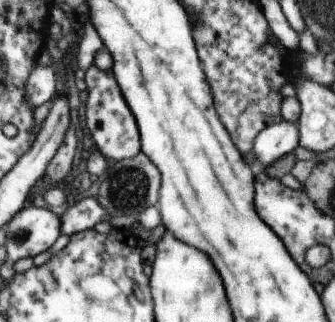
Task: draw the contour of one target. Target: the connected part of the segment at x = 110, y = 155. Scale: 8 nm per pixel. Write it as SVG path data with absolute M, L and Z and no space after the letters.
M88 67L86 70L86 86L88 86L88 101L86 101L86 125L92 134L94 144L99 153L110 161L126 160L140 153L140 133L134 115L130 113L120 87L110 71L102 71L98 67Z

